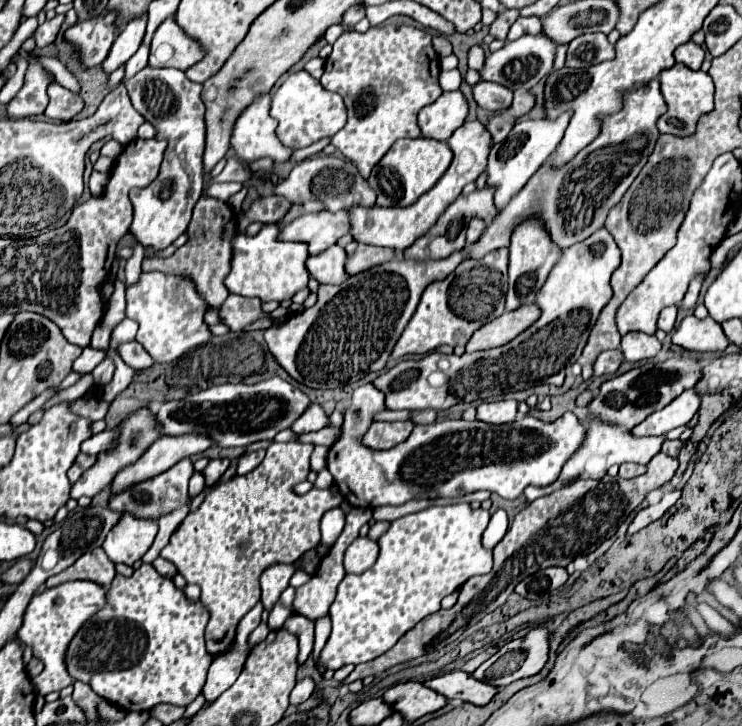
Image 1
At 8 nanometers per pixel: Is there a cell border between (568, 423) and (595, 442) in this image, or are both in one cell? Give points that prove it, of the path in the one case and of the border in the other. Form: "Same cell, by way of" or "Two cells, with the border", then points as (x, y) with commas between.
Two cells, with the border (555, 481), (559, 477), (563, 466), (575, 455), (578, 447), (581, 447), (582, 443), (584, 443), (586, 438), (586, 422)

